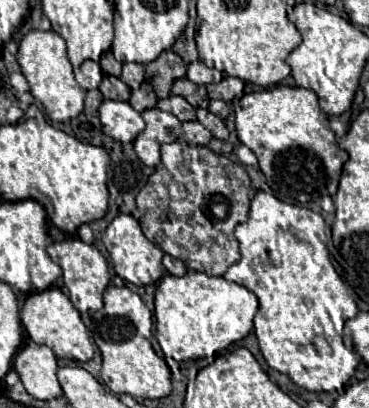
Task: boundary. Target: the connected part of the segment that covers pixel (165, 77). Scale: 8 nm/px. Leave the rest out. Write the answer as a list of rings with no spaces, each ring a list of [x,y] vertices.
[[[172,50],[162,52],[154,62],[146,64],[146,80],[154,86],[158,98],[168,98],[176,78],[186,76],[186,64]]]

